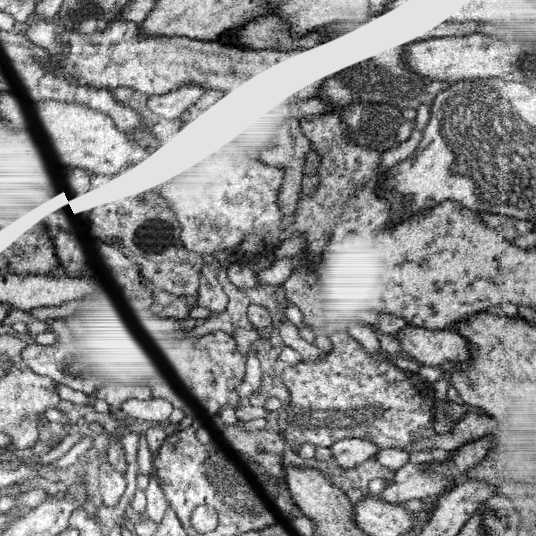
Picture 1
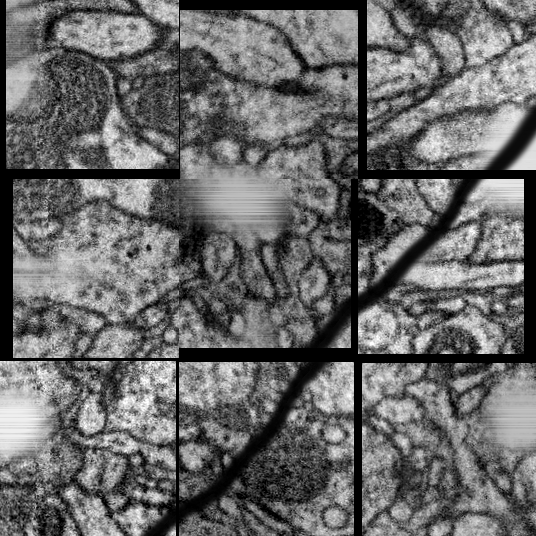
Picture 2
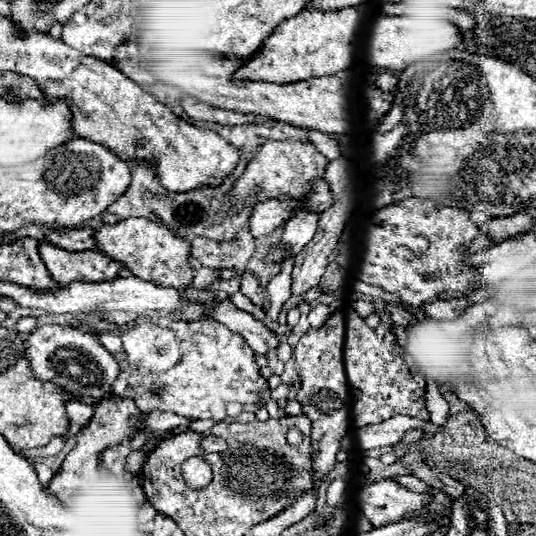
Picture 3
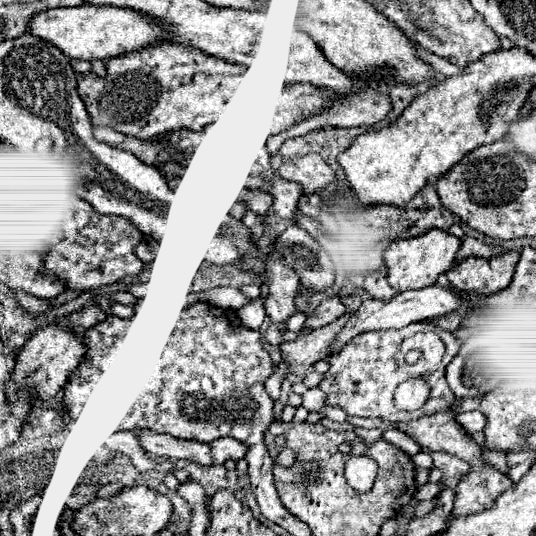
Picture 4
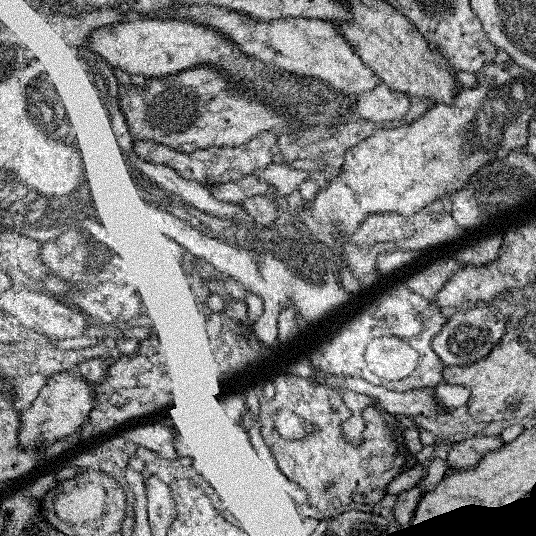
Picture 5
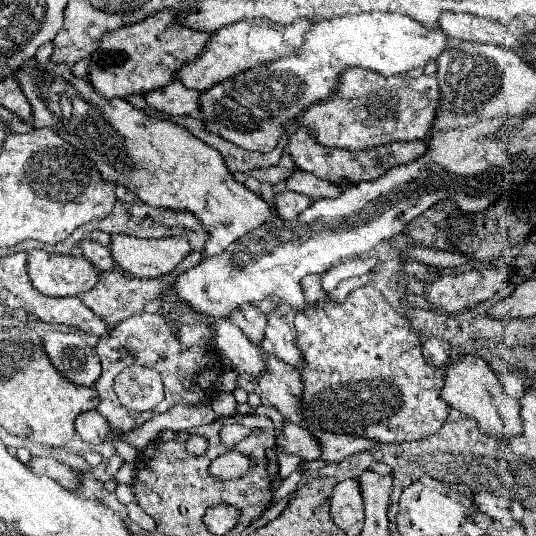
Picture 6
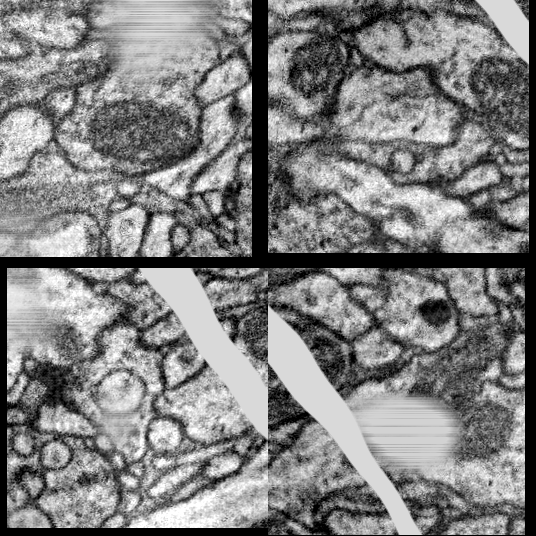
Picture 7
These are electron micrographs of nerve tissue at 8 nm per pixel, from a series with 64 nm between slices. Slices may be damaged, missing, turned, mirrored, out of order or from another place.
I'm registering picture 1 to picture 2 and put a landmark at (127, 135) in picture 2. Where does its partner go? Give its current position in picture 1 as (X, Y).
(415, 155)

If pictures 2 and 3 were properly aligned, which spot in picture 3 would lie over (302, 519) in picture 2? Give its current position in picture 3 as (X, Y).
(239, 526)

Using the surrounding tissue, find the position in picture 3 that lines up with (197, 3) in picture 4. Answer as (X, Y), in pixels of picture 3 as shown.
(346, 15)

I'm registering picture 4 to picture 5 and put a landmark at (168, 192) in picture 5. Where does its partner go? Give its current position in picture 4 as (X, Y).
(125, 181)

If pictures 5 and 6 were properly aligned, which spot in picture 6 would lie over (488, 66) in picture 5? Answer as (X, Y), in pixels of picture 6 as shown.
(62, 53)

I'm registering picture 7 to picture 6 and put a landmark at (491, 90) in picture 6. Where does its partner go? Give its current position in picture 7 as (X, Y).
(296, 82)

